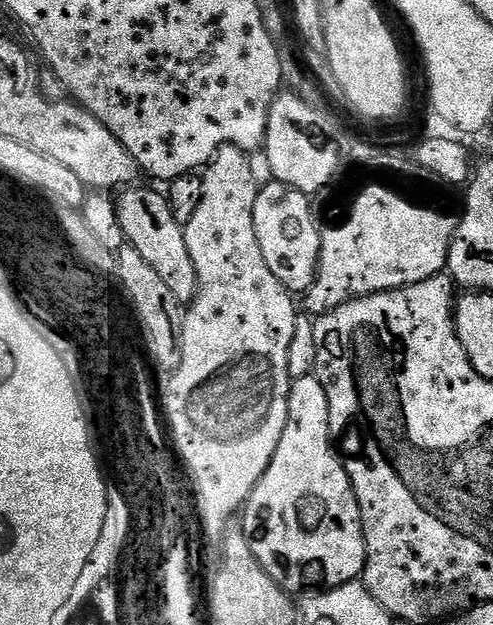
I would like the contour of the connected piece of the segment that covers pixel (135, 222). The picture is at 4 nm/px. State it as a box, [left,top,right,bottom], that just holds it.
[115,184,198,304]

